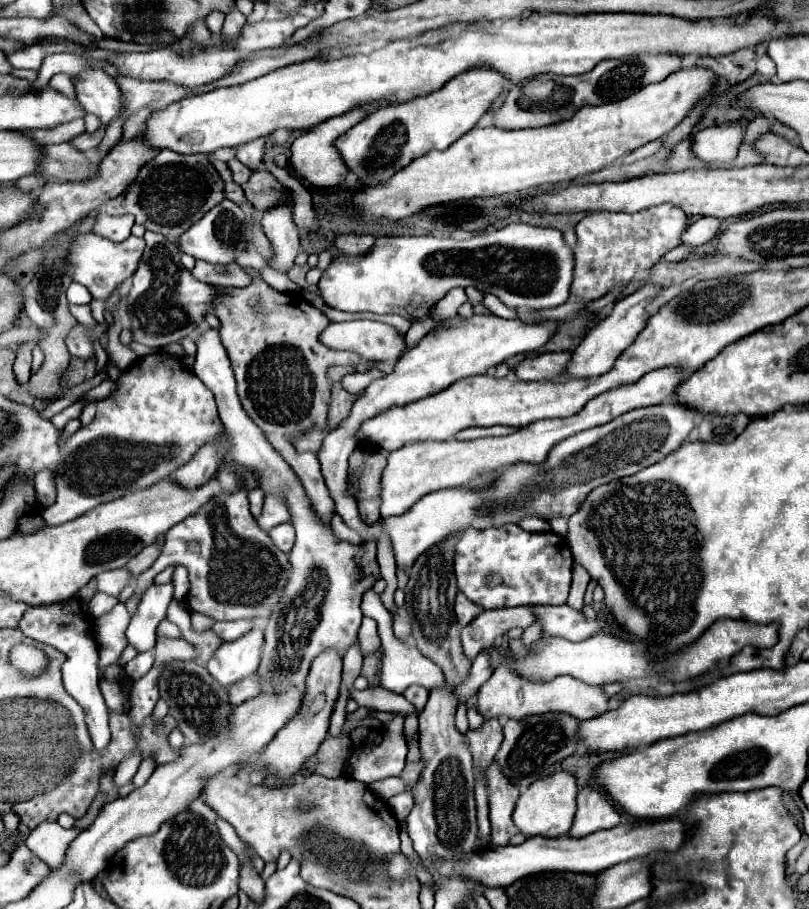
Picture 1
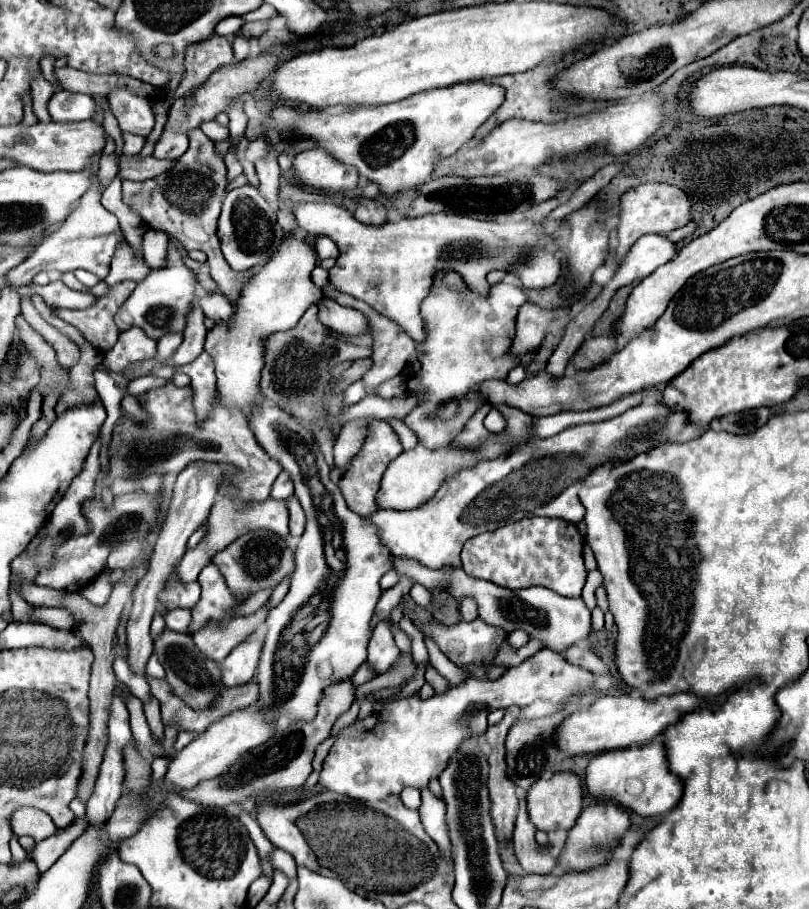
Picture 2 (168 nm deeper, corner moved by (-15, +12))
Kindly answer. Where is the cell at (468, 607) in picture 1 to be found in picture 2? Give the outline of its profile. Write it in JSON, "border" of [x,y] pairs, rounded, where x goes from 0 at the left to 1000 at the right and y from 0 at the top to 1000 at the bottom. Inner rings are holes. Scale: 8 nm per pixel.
{"border":[[[582,657],[572,659],[570,666],[567,666],[567,674],[570,674],[572,683],[587,683],[590,681],[590,663],[587,663],[587,659],[582,659]]]}

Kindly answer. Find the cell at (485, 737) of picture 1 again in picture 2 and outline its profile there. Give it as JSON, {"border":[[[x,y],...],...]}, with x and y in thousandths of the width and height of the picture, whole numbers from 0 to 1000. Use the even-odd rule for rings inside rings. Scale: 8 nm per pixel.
{"border":[[[629,778],[624,780],[624,789],[614,798],[604,798],[602,802],[602,813],[604,820],[609,822],[604,842],[604,879],[607,879],[607,901],[612,908],[612,916],[617,927],[632,927],[632,914],[637,912],[637,897],[642,890],[642,881],[637,875],[637,864],[632,857],[627,857],[627,842],[624,842],[624,811],[637,793],[642,780]]]}

